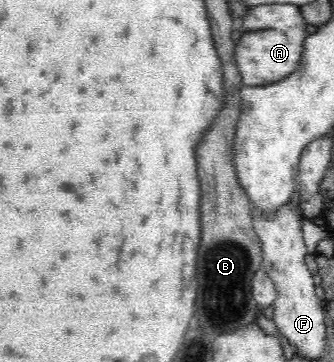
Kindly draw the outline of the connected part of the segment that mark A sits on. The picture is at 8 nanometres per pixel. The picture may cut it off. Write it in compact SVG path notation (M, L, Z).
M303 26L290 27L284 31L279 29L243 31L235 49L241 81L246 86L259 87L276 83L294 73L300 65L300 57L304 53L304 39L308 35Z

